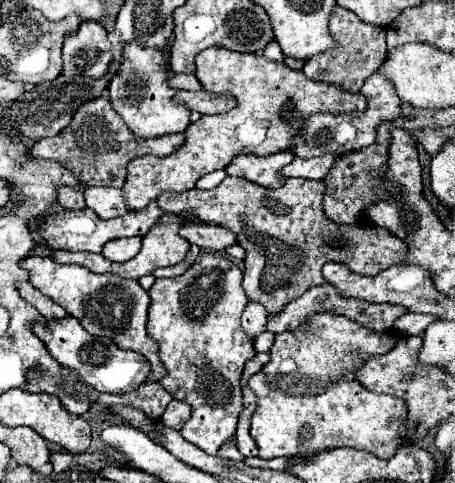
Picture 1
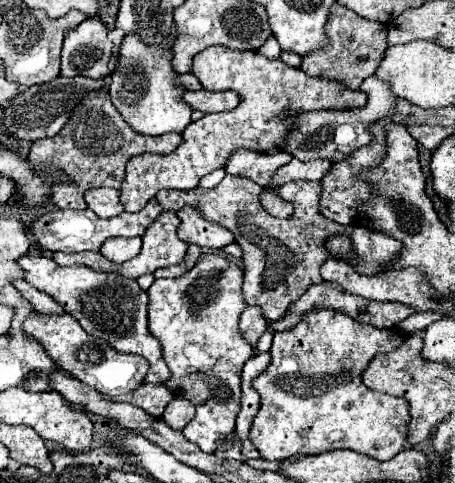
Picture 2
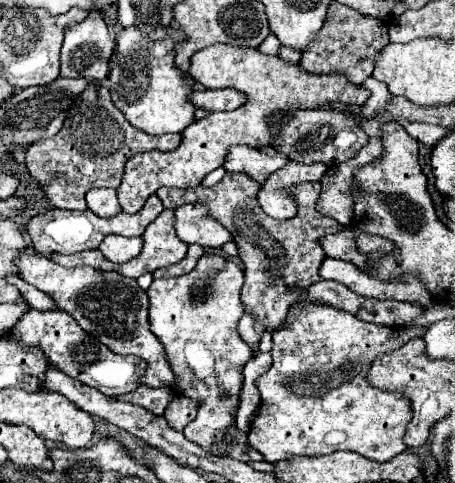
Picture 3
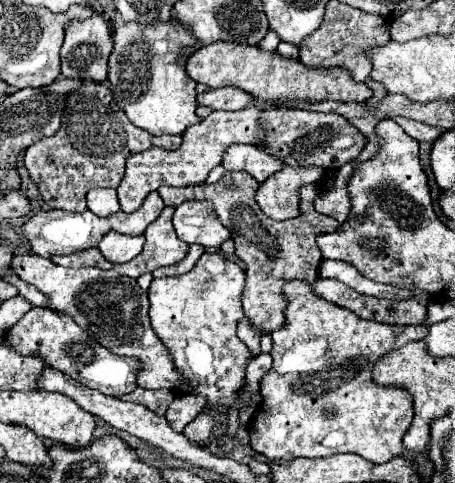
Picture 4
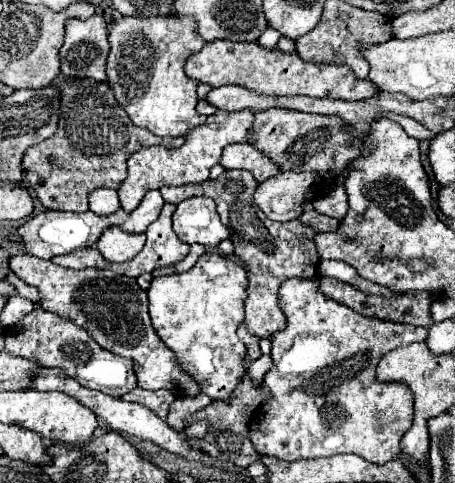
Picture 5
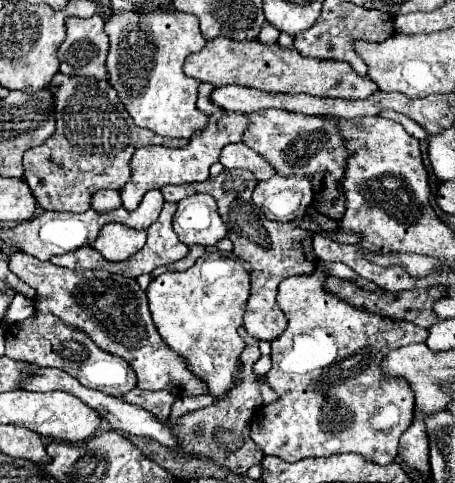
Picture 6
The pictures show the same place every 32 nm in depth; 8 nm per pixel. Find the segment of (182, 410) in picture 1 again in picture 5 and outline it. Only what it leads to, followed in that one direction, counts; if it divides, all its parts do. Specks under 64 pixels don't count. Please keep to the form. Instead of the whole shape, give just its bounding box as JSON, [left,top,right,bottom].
[166,394,212,432]

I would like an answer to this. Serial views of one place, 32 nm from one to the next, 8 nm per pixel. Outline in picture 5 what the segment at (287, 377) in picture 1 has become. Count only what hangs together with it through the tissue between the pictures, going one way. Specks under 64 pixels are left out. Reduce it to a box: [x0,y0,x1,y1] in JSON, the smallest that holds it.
[250,274,428,464]

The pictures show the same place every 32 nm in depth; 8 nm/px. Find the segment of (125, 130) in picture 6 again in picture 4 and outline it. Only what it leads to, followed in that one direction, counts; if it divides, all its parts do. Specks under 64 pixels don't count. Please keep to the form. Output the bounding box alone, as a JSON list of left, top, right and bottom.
[24,80,182,212]

